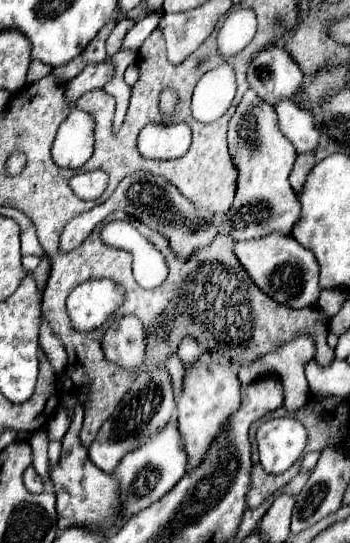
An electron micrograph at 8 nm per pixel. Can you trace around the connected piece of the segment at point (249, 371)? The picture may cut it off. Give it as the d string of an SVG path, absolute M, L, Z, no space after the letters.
M302 334L290 342L286 342L282 348L276 348L274 352L258 358L254 364L250 366L240 366L240 372L238 372L238 378L240 378L240 386L242 390L246 386L250 386L254 380L262 378L262 376L276 376L280 382L282 382L282 388L284 388L284 406L294 412L298 408L302 408L308 398L310 398L310 386L308 386L308 380L304 376L304 366L314 358L314 338L308 336L308 334Z

